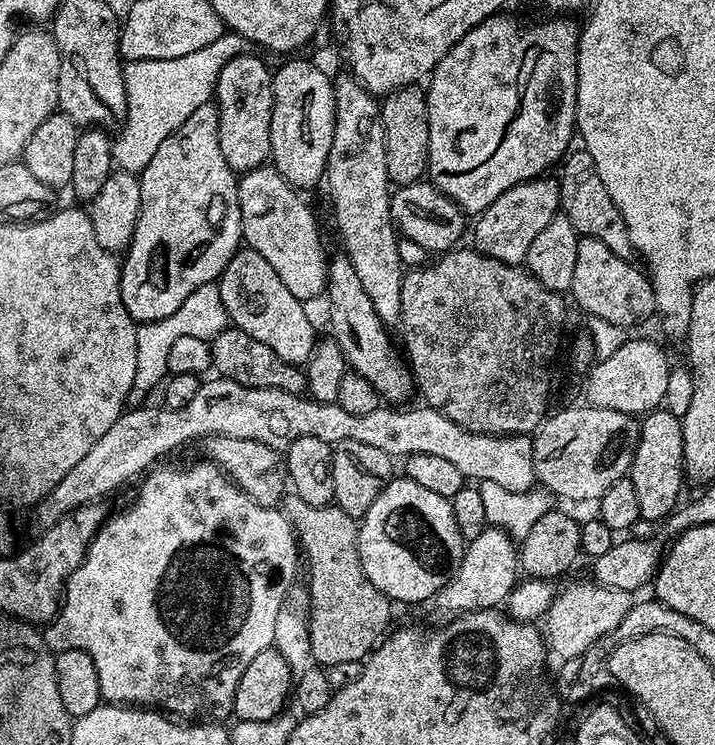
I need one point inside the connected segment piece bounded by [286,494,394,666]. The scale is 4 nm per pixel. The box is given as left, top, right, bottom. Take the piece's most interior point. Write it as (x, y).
(349, 615)

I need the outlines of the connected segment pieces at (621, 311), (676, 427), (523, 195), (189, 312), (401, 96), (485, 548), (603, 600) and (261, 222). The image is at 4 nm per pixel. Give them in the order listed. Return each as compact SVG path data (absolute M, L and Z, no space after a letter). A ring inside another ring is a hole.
M581 236L570 296L576 299L576 304L582 311L589 312L589 317L610 322L621 330L629 330L635 324L650 319L656 312L652 281L634 265L632 260L618 258L618 254L610 250L610 246L602 246L598 238Z
M667 410L647 413L640 420L640 437L638 446L634 450L630 479L638 490L638 510L641 521L663 522L676 511L681 503L680 487L686 484L686 473L680 422L680 418Z
M548 179L527 180L494 198L485 212L479 213L475 247L498 262L523 265L535 236L561 211L559 183Z
M219 283L198 286L198 290L194 290L194 294L190 294L190 298L186 298L186 302L182 302L182 306L178 306L178 310L170 314L170 318L141 323L136 330L139 348L136 388L148 392L151 388L161 387L162 381L169 375L170 350L174 342L178 342L178 338L202 338L211 342L218 334L222 334L229 324L228 311L220 293Z
M409 86L387 93L380 113L384 119L386 166L393 185L418 184L428 171L428 94L423 87Z
M489 526L482 534L478 534L478 538L467 541L464 561L449 584L434 598L434 604L447 614L473 612L483 608L499 609L516 587L520 571L517 541L503 528Z
M595 582L589 584L572 584L565 592L561 591L553 600L547 610L546 621L548 620L548 632L546 628L546 644L549 649L552 648L564 660L574 661L580 658L590 646L593 646L604 635L608 635L618 626L618 622L622 622L622 618L626 618L626 614L632 608L634 596L631 592L623 592L622 590L614 590L607 588Z
M275 166L255 168L243 173L238 180L238 198L244 227L243 239L286 282L286 290L294 298L311 302L316 295L325 291L328 283L330 252L324 249L320 237L320 224L312 208L303 200L301 193L282 178Z

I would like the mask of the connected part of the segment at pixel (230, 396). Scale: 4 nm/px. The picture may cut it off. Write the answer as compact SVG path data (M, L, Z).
M227 378L215 379L205 379L193 401L181 408L159 406L124 411L94 444L90 454L35 505L41 525L56 524L84 504L103 501L103 496L118 491L135 476L143 477L160 462L155 460L170 455L175 448L199 436L253 440L268 450L287 449L298 438L322 438L322 442L333 446L353 440L366 442L366 446L378 446L378 450L393 458L404 458L414 452L438 454L438 458L447 458L472 482L498 482L508 490L522 492L537 483L532 462L533 441L524 434L491 436L485 432L471 432L427 406L412 408L409 412L403 412L400 406L381 406L374 414L346 414L338 403L319 404L307 395L295 396L281 388L251 388Z

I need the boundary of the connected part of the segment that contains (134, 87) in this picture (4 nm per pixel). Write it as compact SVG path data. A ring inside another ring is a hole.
M229 31L202 50L180 58L127 61L124 67L127 114L121 127L123 130L113 143L113 161L117 167L125 172L143 172L169 134L190 118L199 106L213 99L218 74L226 62L232 57L243 55L249 46L248 40Z

